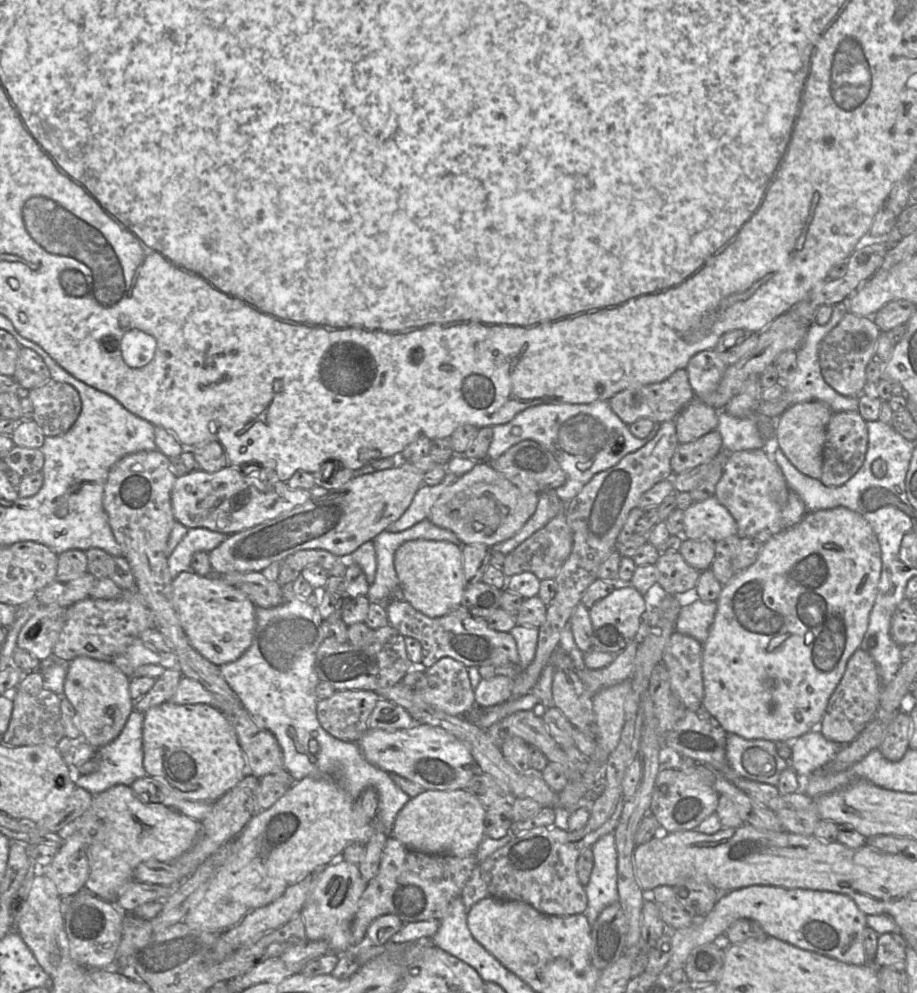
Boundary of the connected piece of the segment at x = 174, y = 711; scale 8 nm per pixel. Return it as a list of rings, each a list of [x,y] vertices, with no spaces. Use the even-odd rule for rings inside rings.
[[[166,701],[144,712],[143,766],[147,775],[164,780],[183,799],[215,801],[247,774],[247,760],[234,727],[216,707],[207,703],[177,704]]]

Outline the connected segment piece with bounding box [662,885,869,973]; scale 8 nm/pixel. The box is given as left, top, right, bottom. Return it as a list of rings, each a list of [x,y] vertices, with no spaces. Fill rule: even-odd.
[[[751,885],[732,890],[728,893],[722,893],[714,908],[705,917],[695,919],[690,926],[677,930],[669,929],[671,932],[671,956],[662,972],[669,973],[674,969],[683,968],[690,953],[695,948],[719,941],[730,924],[741,918],[757,922],[767,936],[787,942],[803,950],[812,951],[847,964],[865,965],[869,961],[863,944],[864,928],[867,926],[866,914],[858,908],[855,901],[848,895],[831,891]]]

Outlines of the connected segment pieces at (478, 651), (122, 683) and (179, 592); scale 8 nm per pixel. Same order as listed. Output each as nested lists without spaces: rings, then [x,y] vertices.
[[[393,598],[385,605],[388,623],[404,637],[418,640],[422,646],[422,665],[426,668],[434,665],[443,657],[450,657],[466,667],[485,665],[517,665],[519,655],[517,645],[509,632],[499,632],[491,629],[486,620],[474,617],[467,608],[459,606],[448,614],[430,618],[417,611],[402,598]]]
[[[79,656],[68,662],[64,696],[77,711],[82,738],[92,746],[101,747],[110,743],[126,724],[134,709],[129,691],[130,679],[109,660]]]
[[[181,572],[172,581],[172,602],[190,644],[210,662],[218,666],[233,662],[251,645],[256,606],[240,589],[219,577]]]

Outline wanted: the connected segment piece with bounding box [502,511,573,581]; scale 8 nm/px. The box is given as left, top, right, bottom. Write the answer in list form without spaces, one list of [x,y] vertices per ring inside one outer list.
[[[565,511],[559,512],[543,528],[505,556],[502,571],[507,578],[522,572],[533,573],[540,581],[554,579],[569,556],[573,544],[572,531],[567,523]]]

